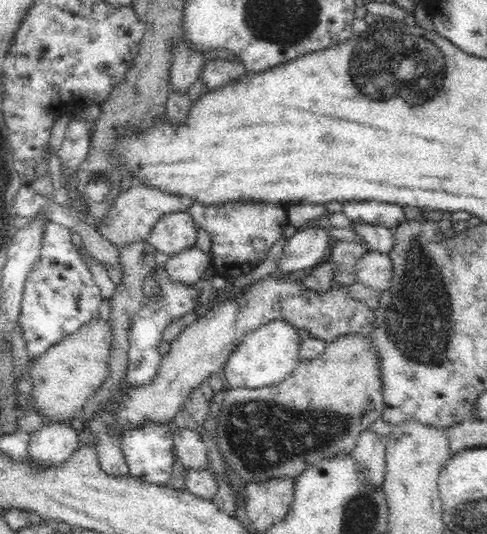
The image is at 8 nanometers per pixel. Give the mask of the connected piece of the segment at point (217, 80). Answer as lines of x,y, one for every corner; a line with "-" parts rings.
214,58
208,60
202,66
199,80
208,86
209,91
216,91
218,87
236,83
245,72
245,67
241,60
234,62

